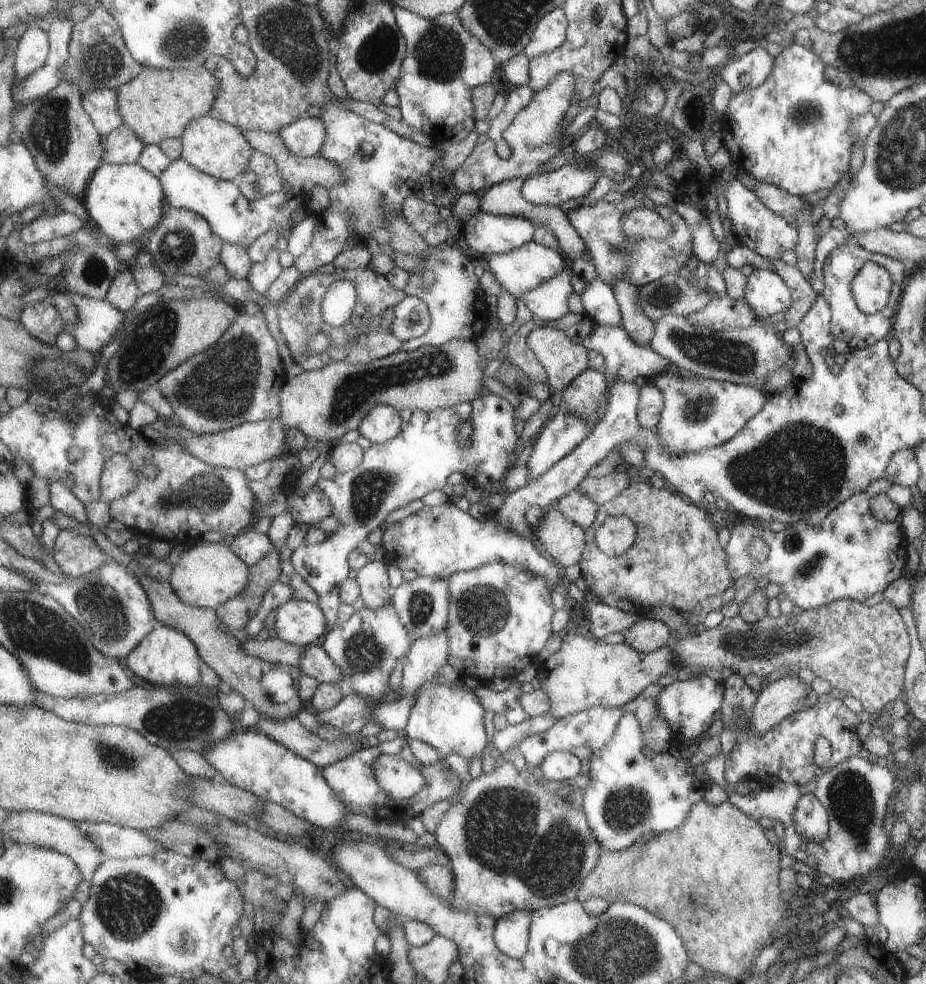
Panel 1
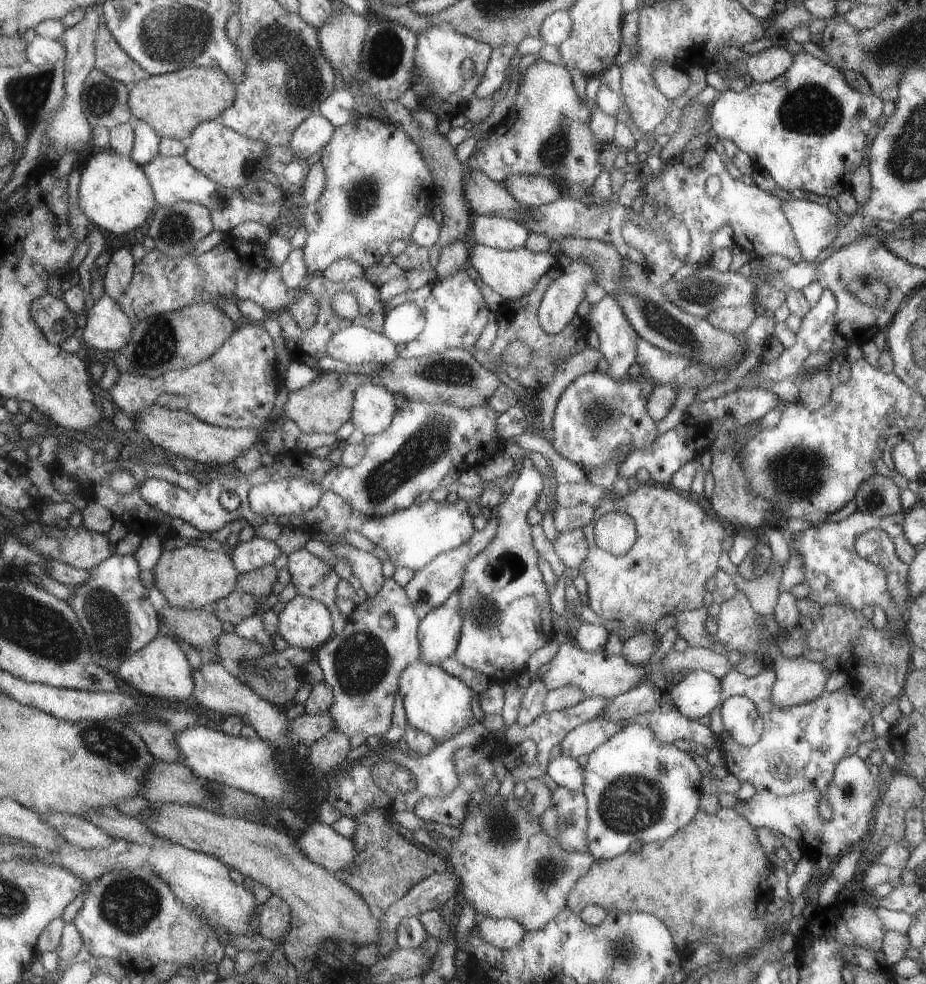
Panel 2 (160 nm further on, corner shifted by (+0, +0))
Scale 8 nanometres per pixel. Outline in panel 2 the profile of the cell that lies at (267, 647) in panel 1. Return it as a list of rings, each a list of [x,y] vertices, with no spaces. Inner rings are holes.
[[[223,633],[214,646],[214,654],[221,661],[245,661],[259,658],[265,653],[275,651],[273,646],[266,647],[261,643],[241,638],[237,633]]]

